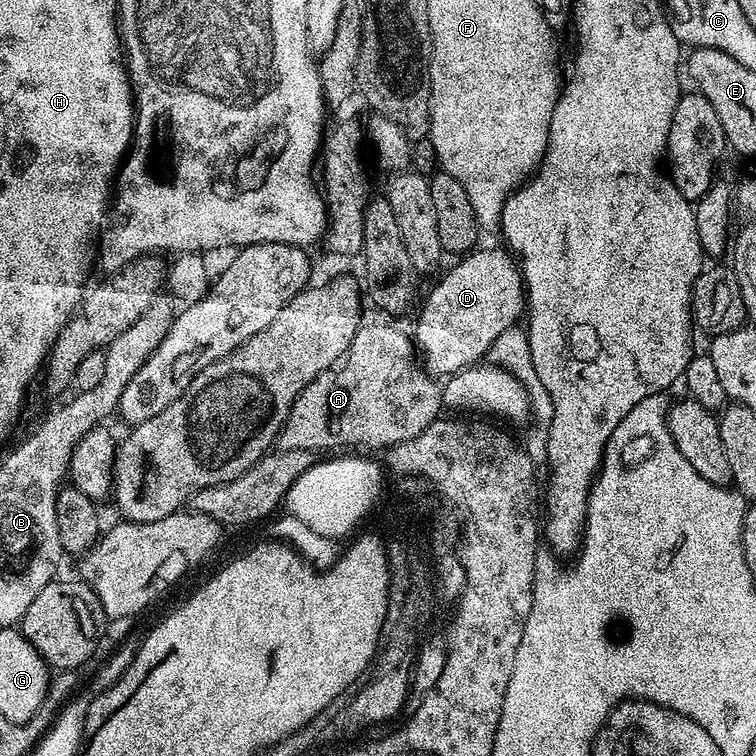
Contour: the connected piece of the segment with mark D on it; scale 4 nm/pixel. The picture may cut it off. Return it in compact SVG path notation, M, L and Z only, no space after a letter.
M488 248L485 252L473 250L455 261L456 265L437 282L416 320L414 343L422 353L423 367L437 378L456 375L464 368L471 368L487 357L489 350L503 332L517 323L526 312L526 289L520 274L517 257L500 248Z

